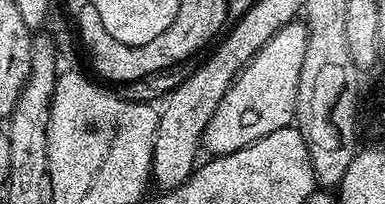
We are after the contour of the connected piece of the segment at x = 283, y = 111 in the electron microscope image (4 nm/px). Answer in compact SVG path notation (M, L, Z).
M297 20L286 24L261 48L244 67L239 78L222 96L214 116L204 128L203 149L209 155L238 152L254 144L270 132L292 126L296 117L298 76L302 72L302 60L306 60L308 27Z

